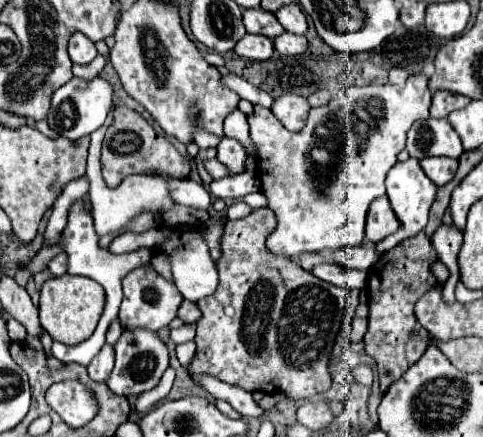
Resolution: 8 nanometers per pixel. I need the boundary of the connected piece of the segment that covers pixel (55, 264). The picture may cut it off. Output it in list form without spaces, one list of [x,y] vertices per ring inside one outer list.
[[[62,252],[50,261],[48,269],[54,276],[62,276],[67,272],[67,262],[68,257],[64,252]]]

